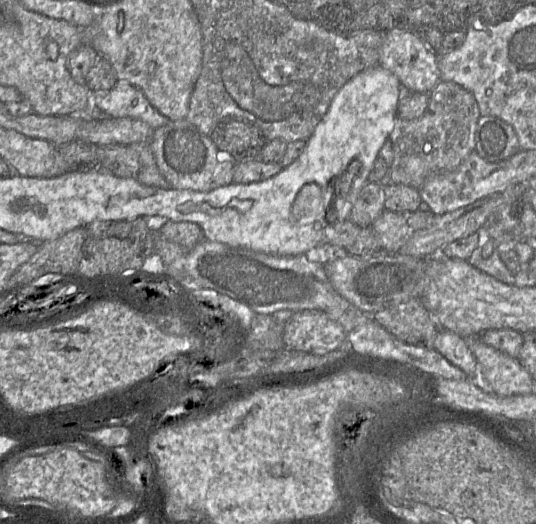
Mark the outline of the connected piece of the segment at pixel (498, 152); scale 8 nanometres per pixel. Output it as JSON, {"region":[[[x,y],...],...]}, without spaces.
{"region":[[[480,116],[475,131],[474,151],[488,162],[499,162],[520,151],[511,125],[494,116]]]}

